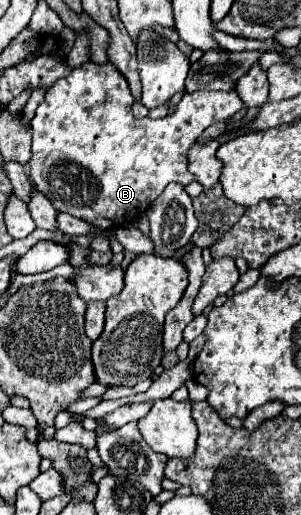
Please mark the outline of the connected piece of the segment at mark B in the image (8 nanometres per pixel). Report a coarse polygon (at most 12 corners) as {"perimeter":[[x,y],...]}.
{"perimeter":[[86,62],[46,90],[30,178],[104,230],[190,184],[188,150],[242,110],[184,94],[136,120],[126,78]]}

